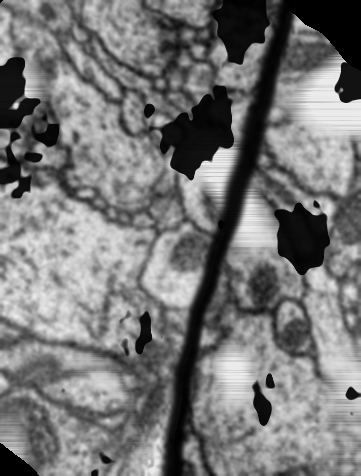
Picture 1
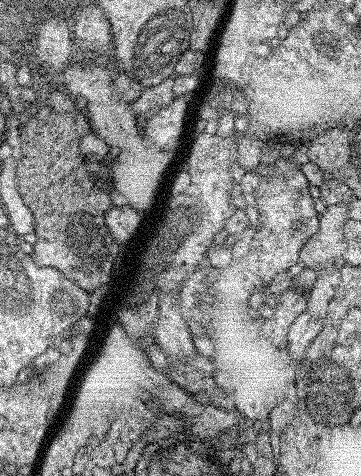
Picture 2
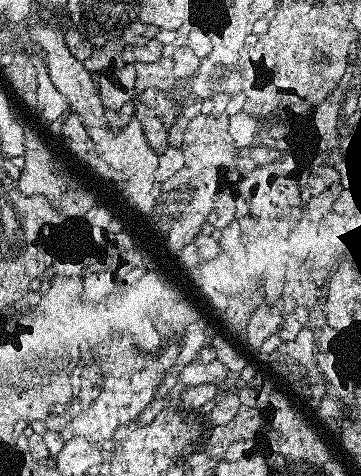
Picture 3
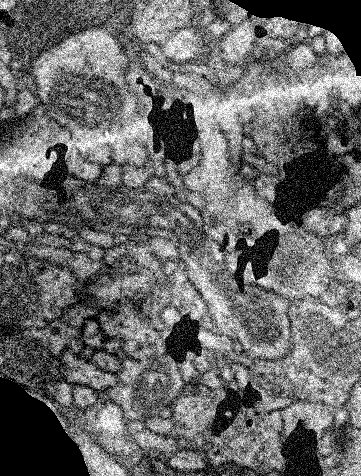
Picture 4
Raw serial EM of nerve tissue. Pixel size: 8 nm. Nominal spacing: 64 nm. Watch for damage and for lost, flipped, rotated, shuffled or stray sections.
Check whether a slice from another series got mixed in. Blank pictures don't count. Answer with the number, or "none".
1

